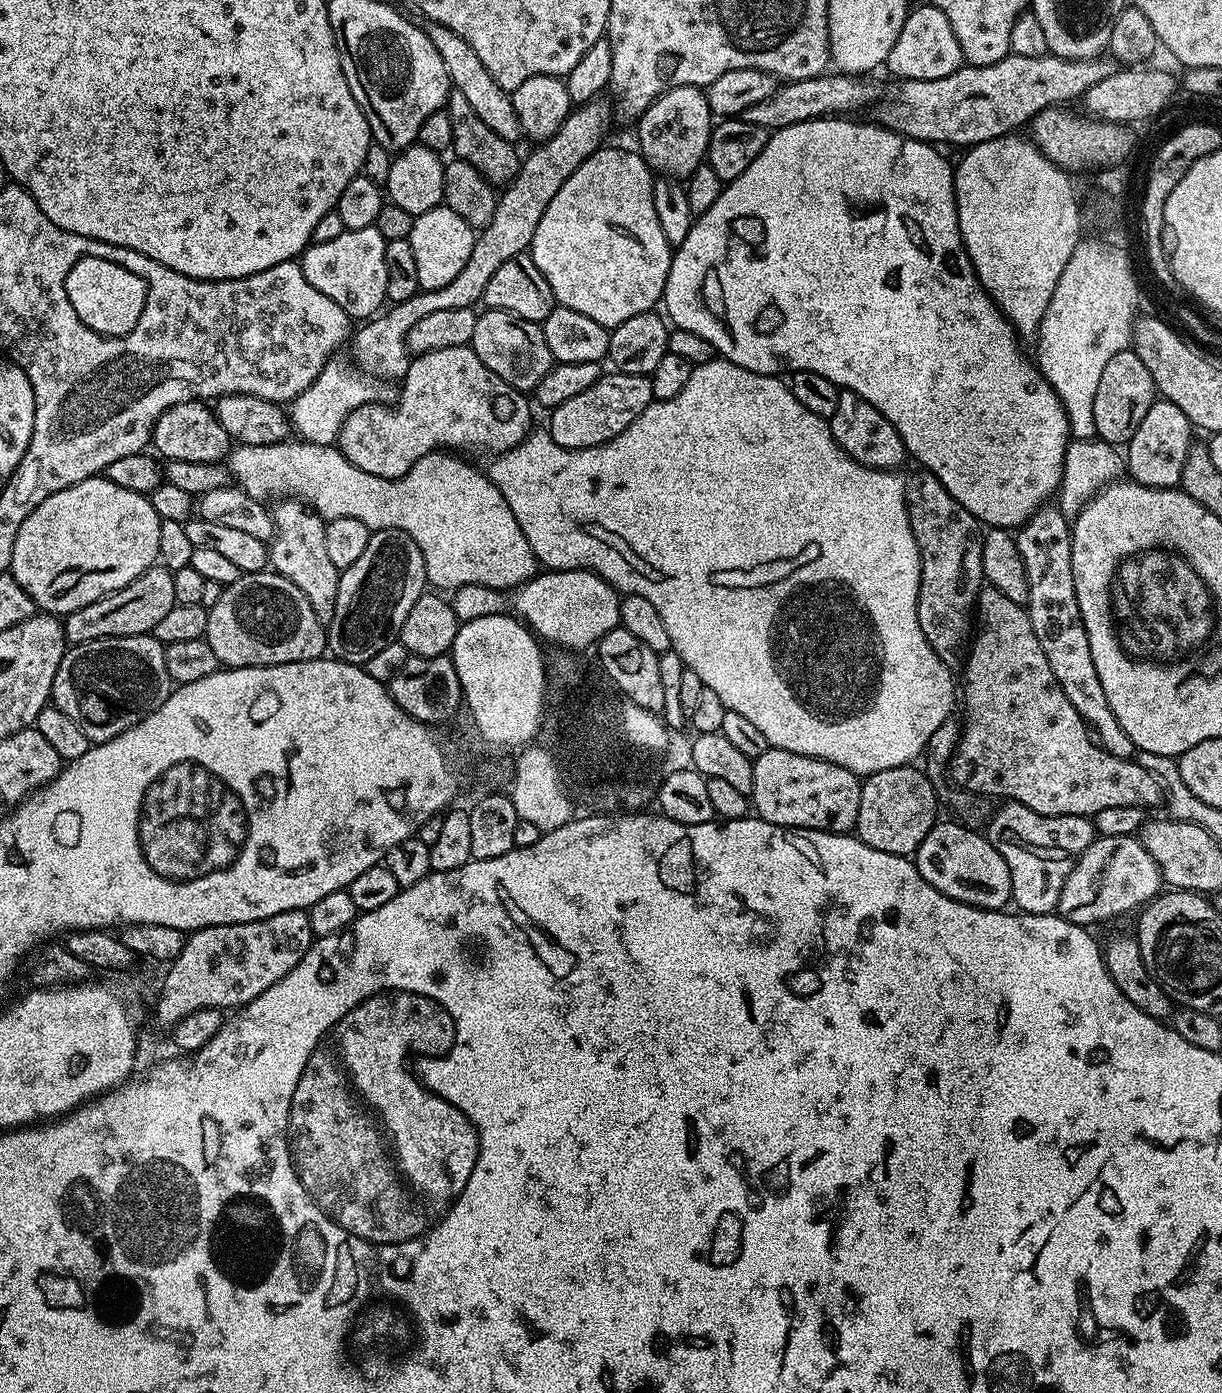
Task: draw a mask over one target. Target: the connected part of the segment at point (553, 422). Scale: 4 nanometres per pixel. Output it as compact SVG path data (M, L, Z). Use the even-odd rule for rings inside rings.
M615 370L601 375L590 390L582 390L575 398L562 402L562 406L551 409L552 416L546 424L546 431L552 435L554 442L563 448L589 448L604 444L610 438L622 434L642 410L652 403L652 381L646 376L635 376Z

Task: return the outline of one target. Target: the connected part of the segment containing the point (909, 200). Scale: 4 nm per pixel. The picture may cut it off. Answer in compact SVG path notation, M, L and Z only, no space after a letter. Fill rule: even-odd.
M821 118L819 120L798 122L794 126L775 129L769 135L762 154L758 154L758 158L754 158L754 162L750 162L750 166L746 166L746 170L742 170L742 174L738 174L738 178L734 178L725 183L718 202L714 202L714 206L710 206L710 210L706 210L702 215L695 217L690 234L686 234L686 242L682 242L673 251L670 274L666 278L666 286L664 287L664 295L662 297L662 308L665 308L663 311L666 313L667 319L675 327L681 328L682 330L690 330L690 334L698 334L698 338L706 338L706 342L710 342L710 346L714 346L717 357L734 362L740 368L757 372L763 376L780 376L784 374L784 371L787 373L789 370L792 372L822 374L822 378L830 378L830 382L834 382L837 388L866 398L866 402L870 402L870 406L878 409L892 423L894 430L898 430L907 455L911 459L913 456L920 463L917 465L923 466L927 471L936 475L942 482L942 486L946 486L946 490L950 490L953 498L958 502L962 502L962 506L966 506L966 510L970 510L970 514L974 514L981 525L987 526L988 528L1019 529L1020 525L1025 524L1030 517L1036 515L1041 508L1045 507L1051 501L1048 500L1051 496L1053 499L1059 493L1060 479L1062 478L1062 470L1064 469L1064 455L1070 443L1066 410L1062 406L1060 396L1050 386L1050 382L1046 382L1046 378L1040 373L1039 367L1033 366L1030 360L1030 365L1028 365L1027 358L1020 353L1020 348L1016 345L1016 340L1018 341L1017 333L1013 331L1008 321L1000 315L1000 309L988 297L988 293L985 292L980 281L976 279L974 266L970 262L970 258L964 249L964 244L960 240L958 214L956 213L956 177L954 175L953 165L951 163L948 165L948 160L940 153L943 151L939 147L925 144L922 140L909 140L899 136L896 132L891 132L879 123L871 123L859 124L856 118Z

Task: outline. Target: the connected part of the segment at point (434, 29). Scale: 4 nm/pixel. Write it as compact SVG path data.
M428 24L426 31L430 42L434 42L434 50L438 50L438 54L442 54L449 85L460 92L466 98L466 102L470 102L474 114L478 114L478 118L482 118L482 122L486 122L486 126L490 126L490 130L494 130L494 134L498 134L498 138L506 138L513 142L519 141L522 133L518 114L512 105L511 95L506 90L502 90L502 86L498 86L498 82L494 82L490 70L486 70L486 66L482 66L482 58L478 58L478 54L474 54L470 42L466 42L464 38L458 38L458 34L454 34L446 26Z

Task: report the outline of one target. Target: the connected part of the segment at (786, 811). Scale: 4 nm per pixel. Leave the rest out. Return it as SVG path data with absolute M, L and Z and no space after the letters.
M769 747L767 752L763 752L758 759L752 761L752 769L754 782L750 793L750 804L759 819L783 828L816 828L820 832L848 834L855 829L862 783L861 777L855 772L825 760L815 760L812 756L794 754L773 747Z

